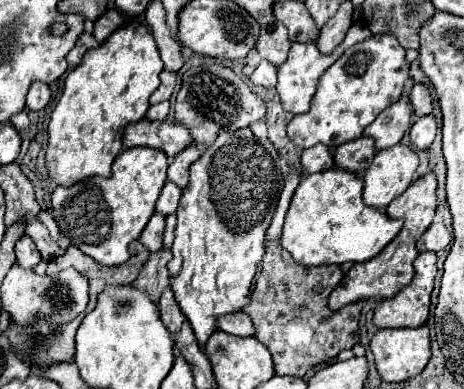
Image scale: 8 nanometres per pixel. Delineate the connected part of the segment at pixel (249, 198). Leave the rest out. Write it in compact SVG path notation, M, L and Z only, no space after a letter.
M250 128L220 134L214 144L200 156L200 160L196 160L190 168L190 184L182 192L176 238L172 244L174 258L168 264L168 270L174 298L182 314L192 324L202 352L206 340L218 330L218 318L230 312L240 312L246 304L250 304L252 282L264 256L266 230L276 212L282 186L284 176L280 168L278 150L268 138L258 140Z

